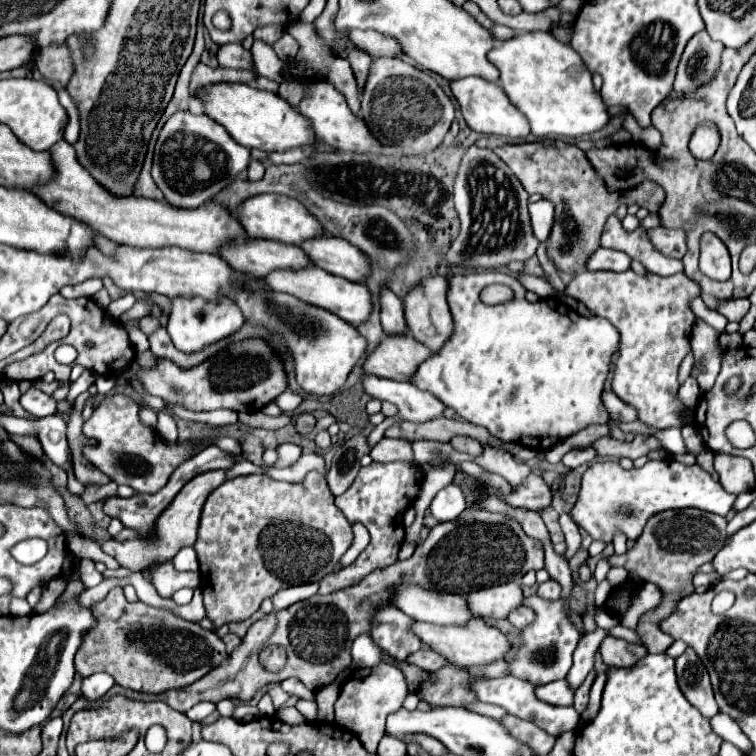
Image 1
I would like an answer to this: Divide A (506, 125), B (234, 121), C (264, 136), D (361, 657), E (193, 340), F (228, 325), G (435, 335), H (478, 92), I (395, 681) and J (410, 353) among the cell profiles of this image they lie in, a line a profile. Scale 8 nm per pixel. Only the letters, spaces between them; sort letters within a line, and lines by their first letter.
A H
B C
D
E F
G
I
J

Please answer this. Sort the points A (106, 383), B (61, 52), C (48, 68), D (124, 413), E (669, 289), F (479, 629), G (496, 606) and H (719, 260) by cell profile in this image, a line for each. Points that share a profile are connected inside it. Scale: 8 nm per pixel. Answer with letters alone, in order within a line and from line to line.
A
B C
D
E
F
G
H

